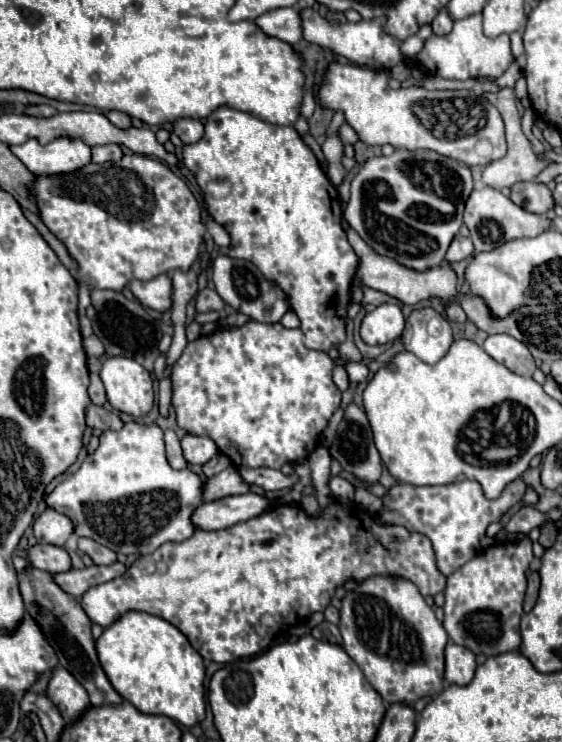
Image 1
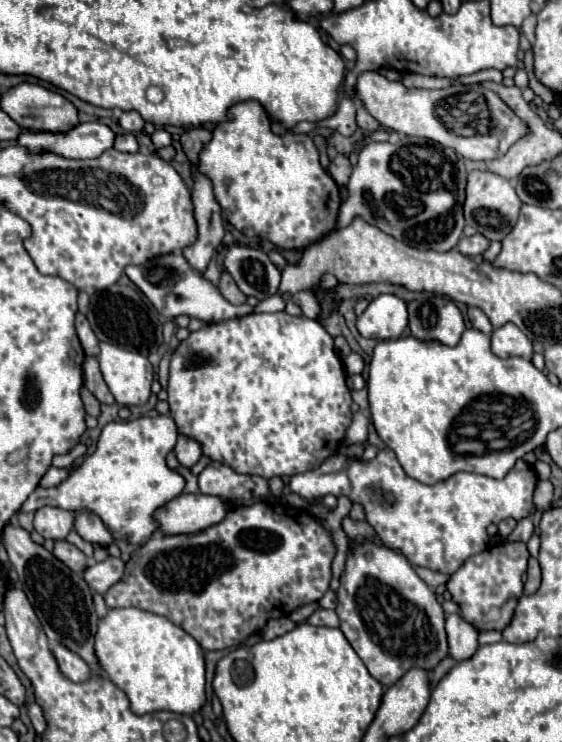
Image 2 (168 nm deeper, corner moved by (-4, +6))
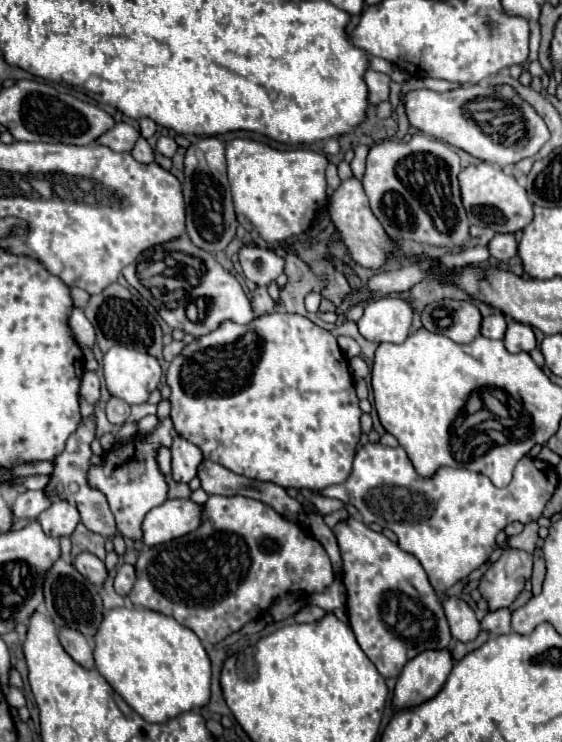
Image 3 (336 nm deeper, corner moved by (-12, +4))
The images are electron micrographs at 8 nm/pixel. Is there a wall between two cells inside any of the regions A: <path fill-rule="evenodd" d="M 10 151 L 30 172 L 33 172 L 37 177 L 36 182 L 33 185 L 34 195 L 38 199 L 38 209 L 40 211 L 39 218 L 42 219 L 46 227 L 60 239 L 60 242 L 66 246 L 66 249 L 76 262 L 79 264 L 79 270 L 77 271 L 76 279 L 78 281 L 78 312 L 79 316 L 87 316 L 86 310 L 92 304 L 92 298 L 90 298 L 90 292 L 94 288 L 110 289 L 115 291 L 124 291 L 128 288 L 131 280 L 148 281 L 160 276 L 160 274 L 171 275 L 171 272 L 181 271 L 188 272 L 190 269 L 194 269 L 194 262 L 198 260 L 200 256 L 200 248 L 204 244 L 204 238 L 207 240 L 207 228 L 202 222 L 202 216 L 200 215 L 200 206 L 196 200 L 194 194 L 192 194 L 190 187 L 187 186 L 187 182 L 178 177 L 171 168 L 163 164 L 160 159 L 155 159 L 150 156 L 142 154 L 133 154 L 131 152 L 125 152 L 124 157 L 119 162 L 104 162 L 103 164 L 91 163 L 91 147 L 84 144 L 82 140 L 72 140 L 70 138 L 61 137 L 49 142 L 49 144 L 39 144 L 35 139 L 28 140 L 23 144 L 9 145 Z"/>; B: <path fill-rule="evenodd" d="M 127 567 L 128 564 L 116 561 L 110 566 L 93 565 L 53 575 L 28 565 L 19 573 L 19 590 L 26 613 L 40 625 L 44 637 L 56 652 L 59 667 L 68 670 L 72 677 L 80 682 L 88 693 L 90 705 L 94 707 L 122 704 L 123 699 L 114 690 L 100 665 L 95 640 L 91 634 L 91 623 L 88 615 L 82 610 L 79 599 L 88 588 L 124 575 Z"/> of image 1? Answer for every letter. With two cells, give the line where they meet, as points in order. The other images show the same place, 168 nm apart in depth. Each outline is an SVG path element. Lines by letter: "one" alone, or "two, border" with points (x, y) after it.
A: two, border (90, 163), (67, 173), (39, 175), (37, 177)
B: two, border (53, 575), (52, 580), (64, 592), (78, 599)

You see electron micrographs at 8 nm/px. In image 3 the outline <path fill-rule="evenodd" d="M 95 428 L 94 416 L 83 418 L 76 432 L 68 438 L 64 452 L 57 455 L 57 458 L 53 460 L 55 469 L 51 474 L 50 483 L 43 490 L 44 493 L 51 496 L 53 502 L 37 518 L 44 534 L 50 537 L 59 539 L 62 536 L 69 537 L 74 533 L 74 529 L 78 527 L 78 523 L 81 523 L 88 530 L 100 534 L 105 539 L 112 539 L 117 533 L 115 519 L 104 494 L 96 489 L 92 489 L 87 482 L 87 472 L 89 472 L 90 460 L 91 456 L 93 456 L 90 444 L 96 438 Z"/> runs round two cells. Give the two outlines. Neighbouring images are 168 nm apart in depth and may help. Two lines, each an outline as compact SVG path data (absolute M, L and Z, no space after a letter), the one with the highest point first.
M95 417L83 418L76 432L68 438L65 450L62 454L57 455L53 460L55 464L54 472L51 474L50 483L43 490L44 493L51 496L51 499L65 500L78 509L81 524L88 530L100 534L105 539L112 539L117 533L115 519L112 515L108 501L102 492L92 489L87 482L87 472L90 468L91 456L93 452L90 450L92 441L95 437Z
M53 499L47 510L41 512L37 521L42 527L44 534L61 539L69 537L74 529L81 523L78 509L69 502L60 499Z

